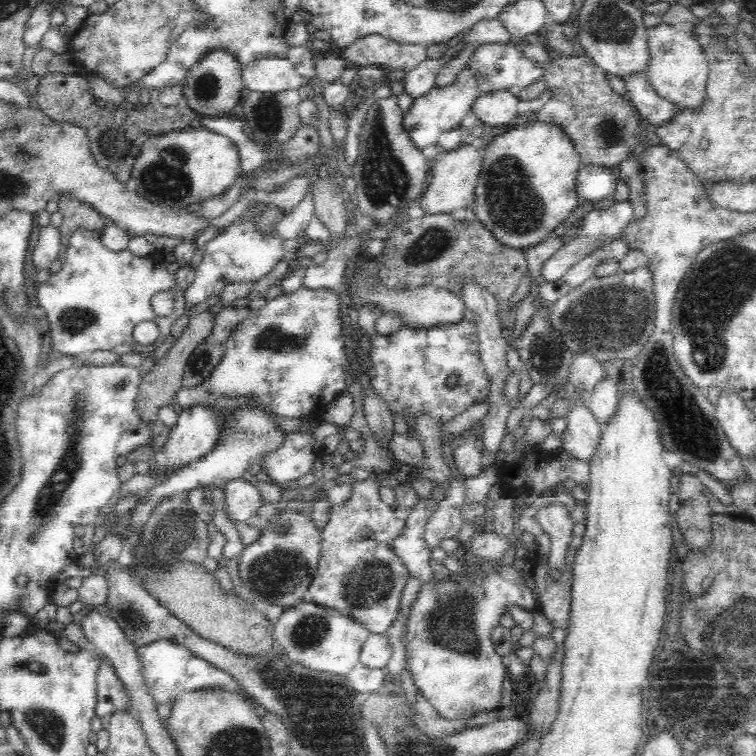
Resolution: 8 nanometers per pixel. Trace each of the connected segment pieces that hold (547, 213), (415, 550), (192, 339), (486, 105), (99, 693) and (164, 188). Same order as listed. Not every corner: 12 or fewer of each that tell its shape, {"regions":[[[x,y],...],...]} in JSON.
{"regions":[[[556,125],[482,147],[477,222],[527,252],[576,210],[582,168]],[[420,500],[392,540],[411,576],[433,576],[427,522],[437,502]],[[216,314],[190,316],[166,356],[143,376],[136,410],[146,421],[170,405]],[[509,90],[482,94],[471,110],[480,125],[503,126],[518,116]],[[99,654],[95,716],[129,709],[114,667]],[[211,130],[144,141],[125,188],[184,209],[241,178]]]}

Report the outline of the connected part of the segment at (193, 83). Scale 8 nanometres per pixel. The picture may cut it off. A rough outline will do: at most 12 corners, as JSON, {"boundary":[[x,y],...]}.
{"boundary":[[213,50],[188,71],[183,101],[204,116],[242,103],[242,65]]}

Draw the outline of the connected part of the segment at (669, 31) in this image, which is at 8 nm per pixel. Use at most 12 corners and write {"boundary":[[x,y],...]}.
{"boundary":[[666,23],[647,31],[649,84],[700,111],[711,70],[700,43]]}

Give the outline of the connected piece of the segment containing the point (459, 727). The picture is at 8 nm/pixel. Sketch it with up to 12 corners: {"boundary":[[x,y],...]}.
{"boundary":[[419,695],[415,725],[432,741],[462,734],[468,719],[440,718]]}

